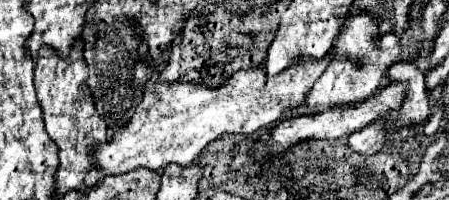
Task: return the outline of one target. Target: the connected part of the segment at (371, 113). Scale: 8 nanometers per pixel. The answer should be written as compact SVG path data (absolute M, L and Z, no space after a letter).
M389 83L387 87L383 87L375 97L369 97L367 101L359 103L359 105L351 105L347 109L329 109L327 113L319 113L319 115L303 115L303 117L289 117L285 121L281 121L273 131L271 131L271 139L269 141L261 141L253 147L253 153L255 157L263 159L263 157L269 157L269 153L279 153L279 151L285 151L287 147L303 141L303 139L339 139L347 133L353 133L353 131L359 131L363 129L367 123L371 123L373 119L381 117L385 111L389 109L399 109L401 101L403 101L403 95L405 95L405 87L403 85L395 85L395 83Z

